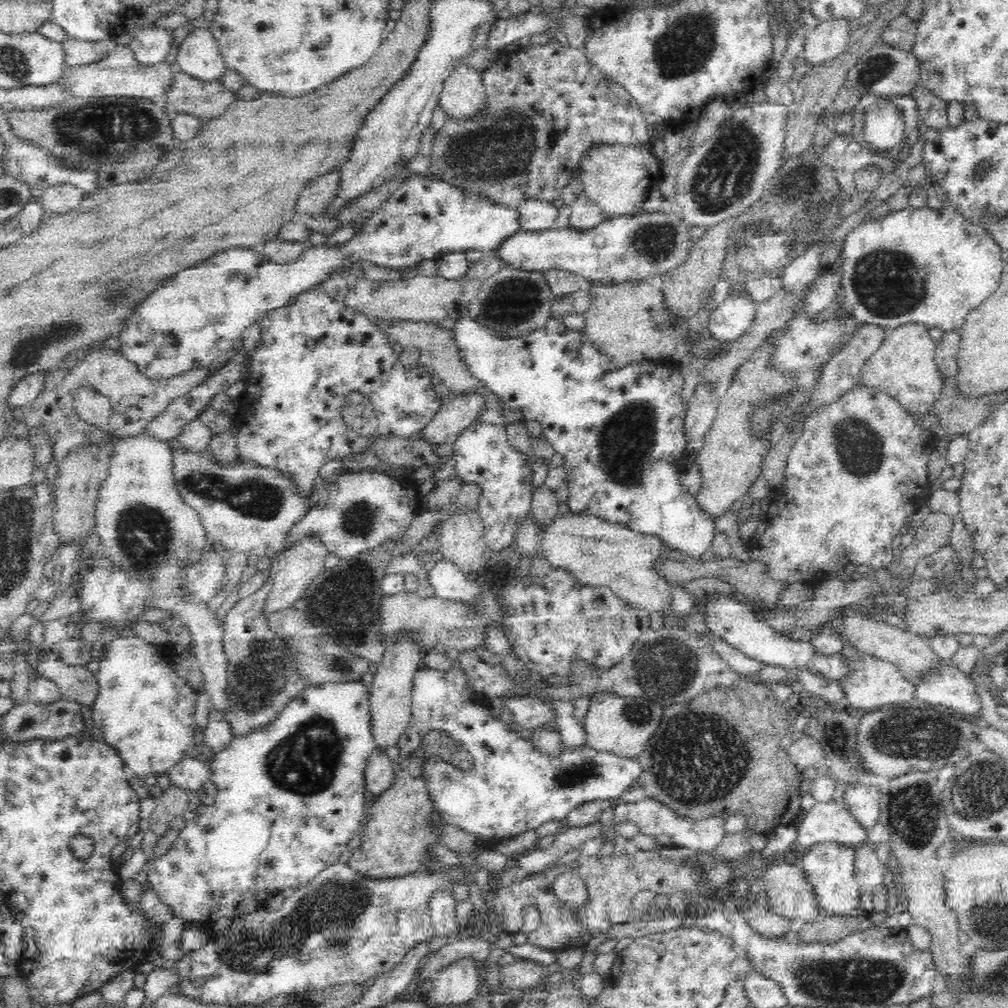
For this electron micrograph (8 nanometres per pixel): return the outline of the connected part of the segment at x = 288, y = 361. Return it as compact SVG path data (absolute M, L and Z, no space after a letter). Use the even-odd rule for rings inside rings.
M316 285L301 293L293 300L292 303L282 308L275 308L268 312L264 319L259 323L261 329L261 337L253 354L253 371L249 376L248 388L246 391L246 400L254 405L254 412L246 416L246 422L242 424L240 432L236 432L238 454L239 456L250 456L260 465L269 465L276 469L286 470L286 473L292 474L297 479L297 484L301 488L312 489L312 486L320 474L320 468L332 460L343 460L346 456L360 453L367 450L374 443L381 442L382 439L409 439L410 437L419 437L422 430L427 424L432 422L432 419L441 411L443 400L440 394L434 390L432 385L433 375L428 371L425 364L418 363L416 365L406 365L401 360L398 351L395 349L394 340L389 336L389 331L386 326L378 325L378 322L367 315L352 310L349 306L342 305L342 302L330 298L326 295L322 285ZM353 392L359 392L364 395L373 405L375 421L378 422L377 432L370 436L359 435L356 431L350 428L350 425L344 420L344 403L348 395Z

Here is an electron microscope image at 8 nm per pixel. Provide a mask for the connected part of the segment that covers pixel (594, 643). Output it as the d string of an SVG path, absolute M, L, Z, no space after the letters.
M550 569L546 575L549 578L540 587L526 585L521 579L498 590L505 596L502 601L508 612L500 623L502 632L523 667L542 675L546 681L566 677L575 658L582 657L600 668L611 668L633 651L644 631L650 630L649 612L624 602L608 587L581 585L568 572L558 569Z

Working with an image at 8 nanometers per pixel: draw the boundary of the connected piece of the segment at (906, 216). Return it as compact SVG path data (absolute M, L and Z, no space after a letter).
M927 205L919 208L908 206L900 211L892 210L888 216L882 217L880 220L867 219L848 233L844 247L846 247L846 250L844 250L846 262L844 262L842 268L844 270L842 285L846 291L847 301L850 303L853 318L857 323L878 324L886 329L894 329L902 324L918 322L928 325L930 328L937 327L945 332L960 330L966 322L966 316L970 315L973 308L996 292L1003 272L999 245L991 239L986 231L982 230L982 227L972 223L970 219L966 219L950 205L941 210L933 210Z

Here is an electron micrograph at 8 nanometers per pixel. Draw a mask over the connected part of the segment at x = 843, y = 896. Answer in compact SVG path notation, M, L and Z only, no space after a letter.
M841 842L816 843L805 850L801 862L810 882L816 887L821 910L826 914L850 914L851 911L863 912L860 905L861 888L854 878L854 864L857 846Z

